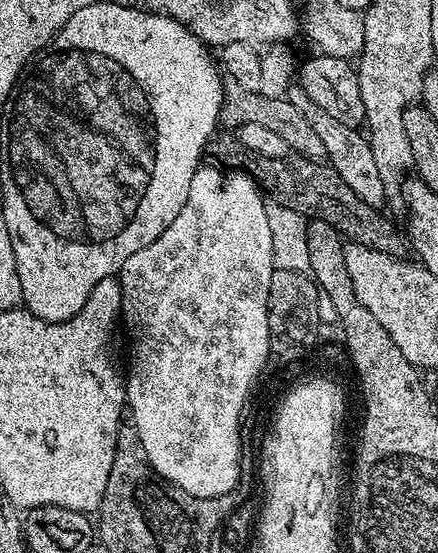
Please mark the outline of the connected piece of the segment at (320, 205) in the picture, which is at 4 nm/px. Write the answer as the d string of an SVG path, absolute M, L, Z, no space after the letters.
M214 132L205 142L205 154L213 157L210 159L222 168L246 174L263 191L269 202L283 204L283 208L295 208L295 212L299 212L307 220L331 224L331 228L335 228L346 243L354 242L392 258L406 257L407 242L402 231L400 234L396 224L391 219L384 218L378 207L363 204L363 200L359 200L359 196L355 196L355 192L351 192L351 188L343 184L339 172L335 172L332 166L302 157L296 159L297 166L292 166L285 158L259 156L259 152L243 148L233 132Z

